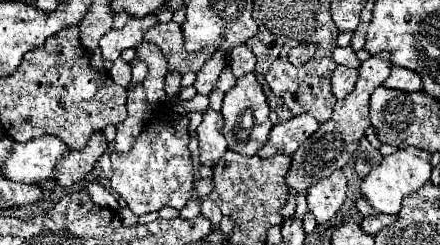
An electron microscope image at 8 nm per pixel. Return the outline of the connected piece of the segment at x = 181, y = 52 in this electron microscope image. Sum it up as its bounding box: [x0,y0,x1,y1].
[145,21,209,75]

